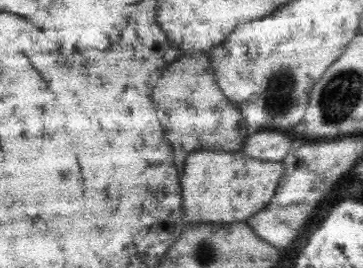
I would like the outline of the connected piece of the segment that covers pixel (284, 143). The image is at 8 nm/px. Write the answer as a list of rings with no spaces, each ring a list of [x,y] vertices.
[[[264,131],[258,135],[250,135],[242,145],[242,151],[248,157],[256,157],[264,161],[282,161],[290,151],[292,141],[292,137],[286,133]]]

